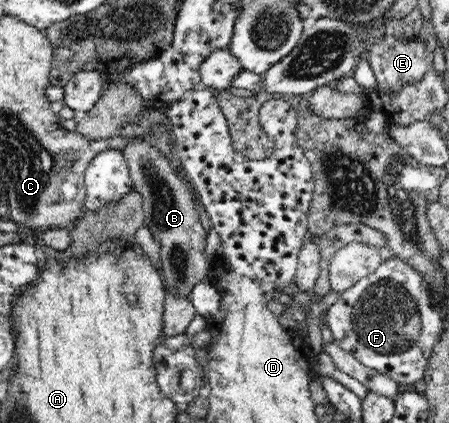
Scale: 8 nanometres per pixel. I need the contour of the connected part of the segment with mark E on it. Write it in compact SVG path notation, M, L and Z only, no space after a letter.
M388 33L383 39L375 42L367 59L373 69L376 86L382 88L383 92L389 92L389 90L401 88L403 84L415 84L415 82L419 82L432 68L433 53L418 38L401 42Z

